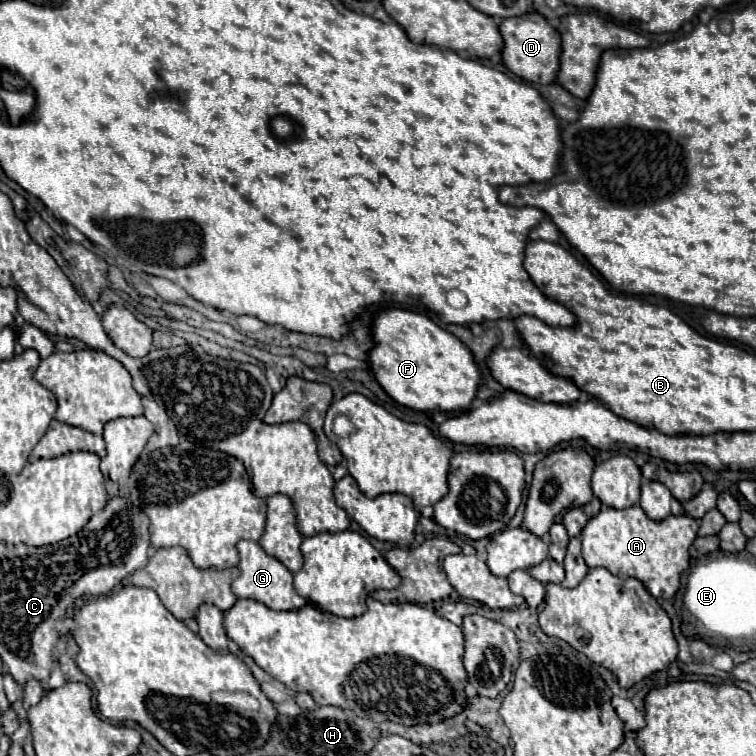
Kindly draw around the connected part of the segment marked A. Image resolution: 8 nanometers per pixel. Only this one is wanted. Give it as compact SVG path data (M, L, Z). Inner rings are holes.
M634 505L630 509L612 509L612 507L602 507L600 513L596 517L592 517L588 521L588 525L582 529L582 557L586 561L586 565L590 569L594 567L604 567L608 569L612 575L622 577L622 579L638 579L644 583L646 591L656 597L656 599L670 599L674 597L674 593L680 589L680 579L682 575L688 571L690 565L690 555L688 549L692 545L692 541L696 539L698 533L698 521L686 515L678 515L678 517L668 517L660 523L654 523L646 517L646 513L642 511L640 505Z

